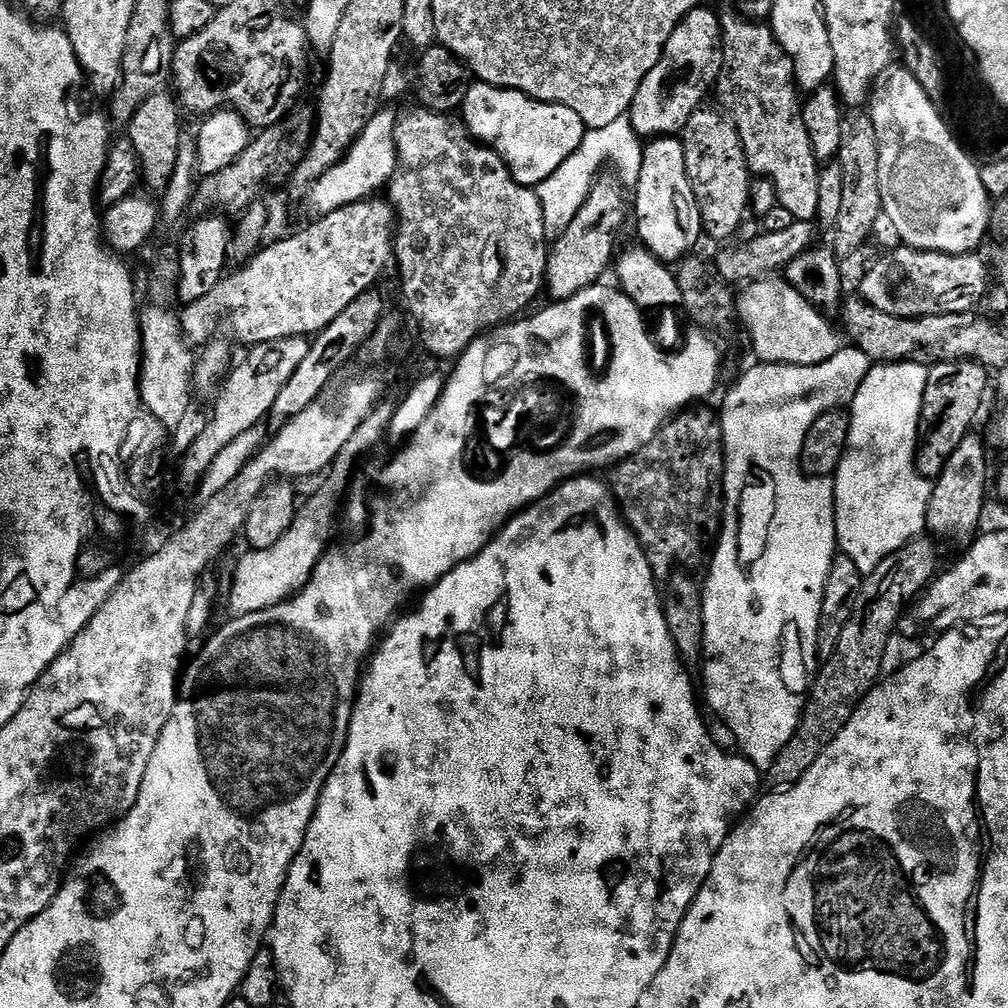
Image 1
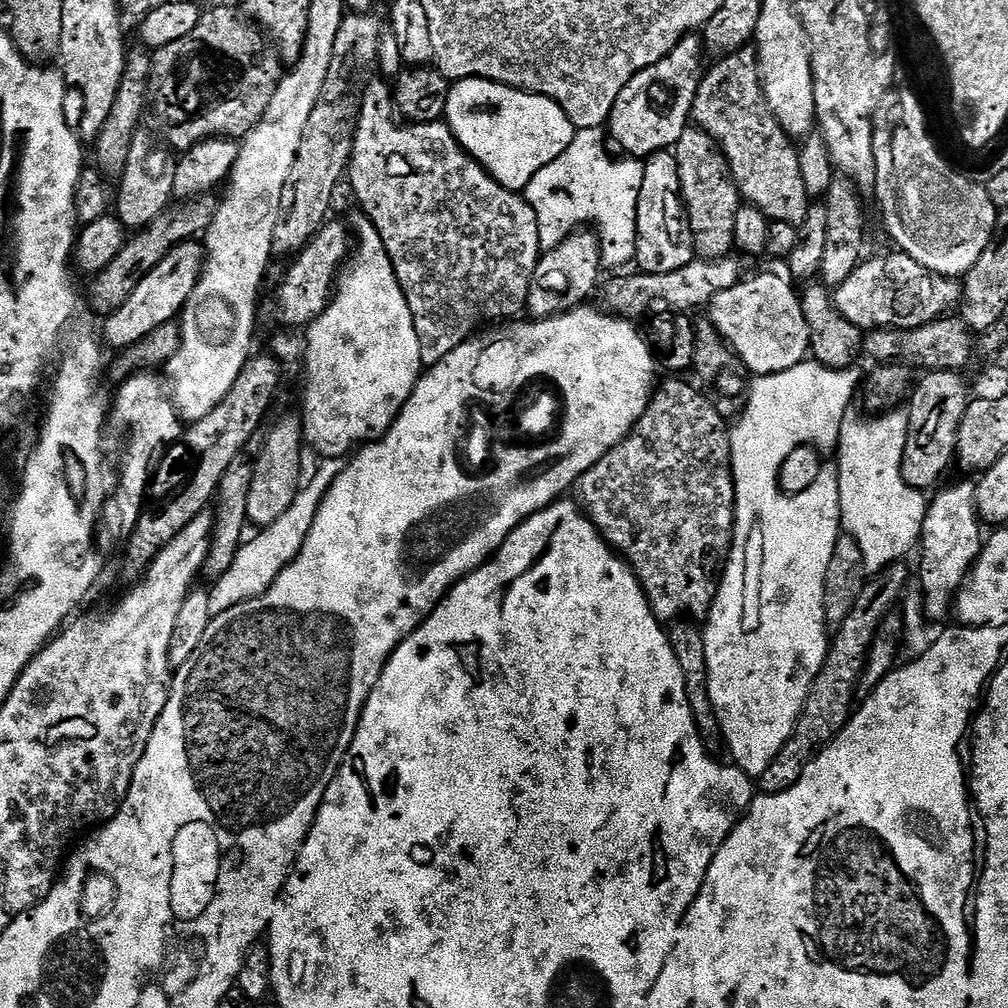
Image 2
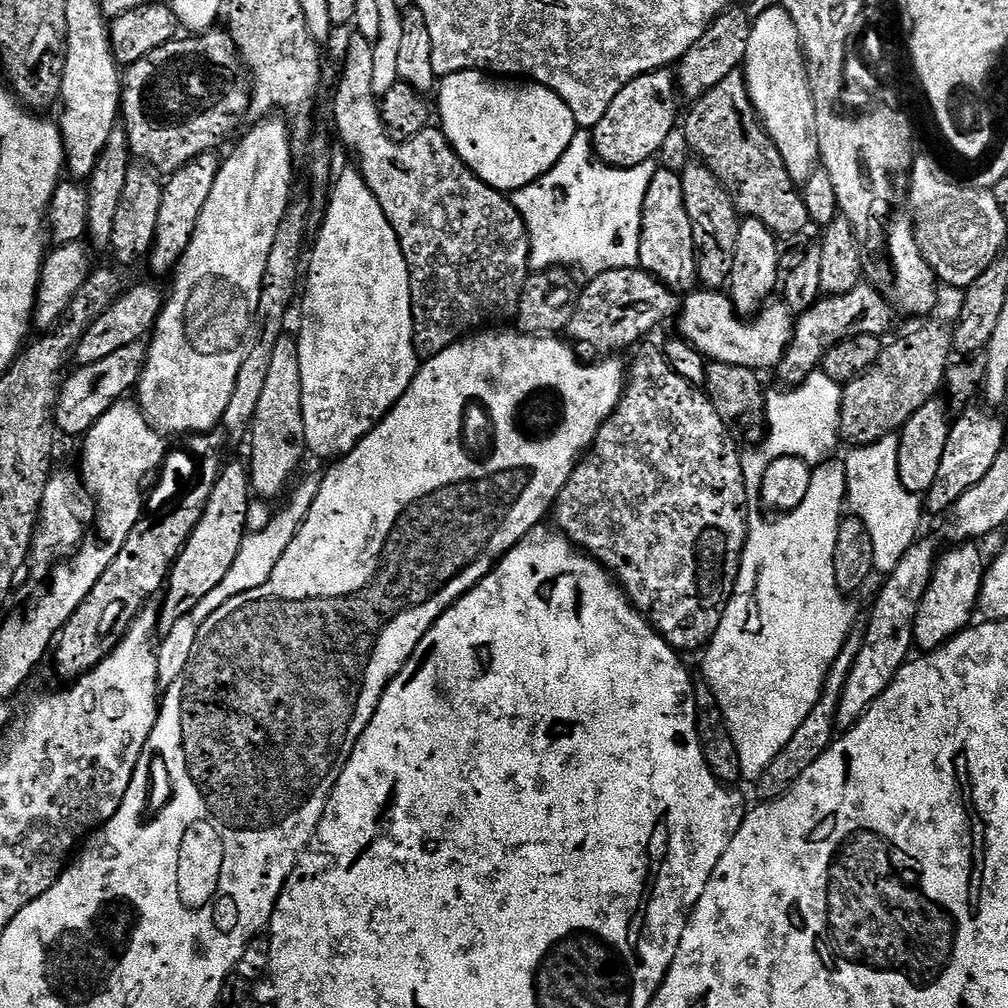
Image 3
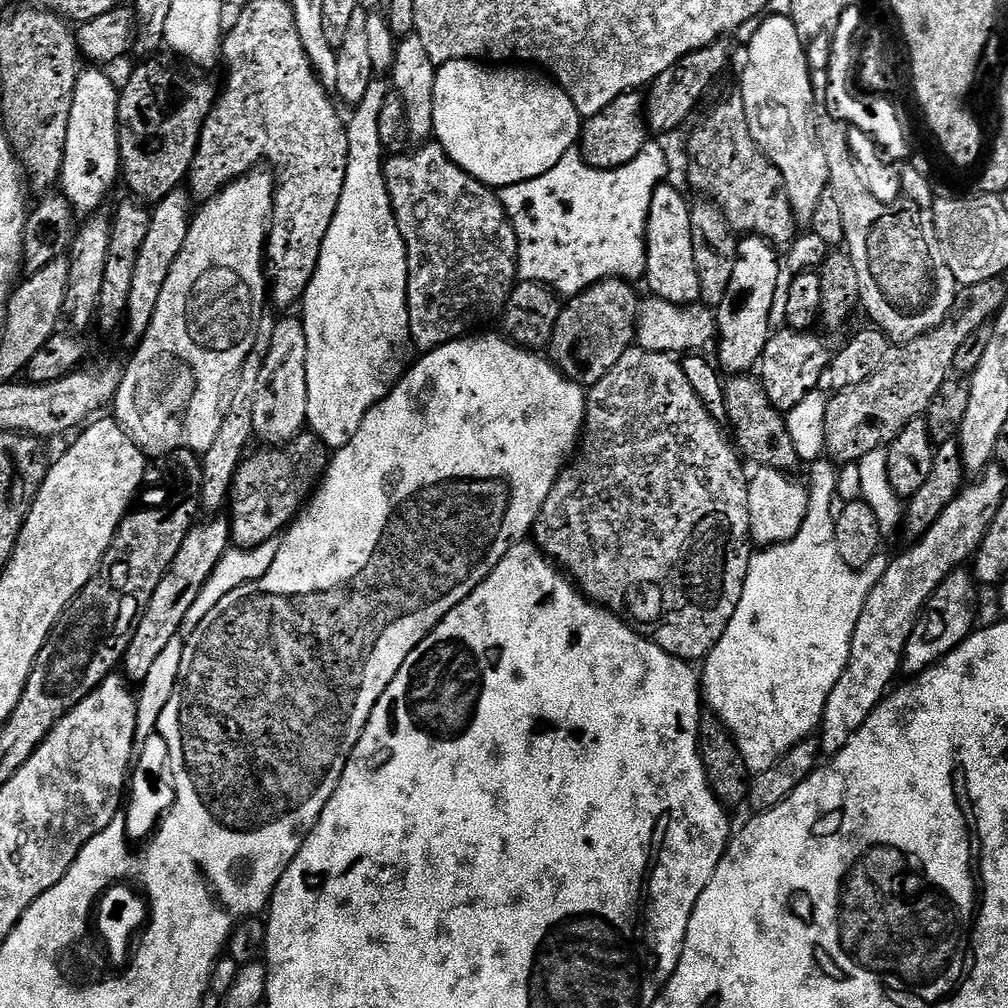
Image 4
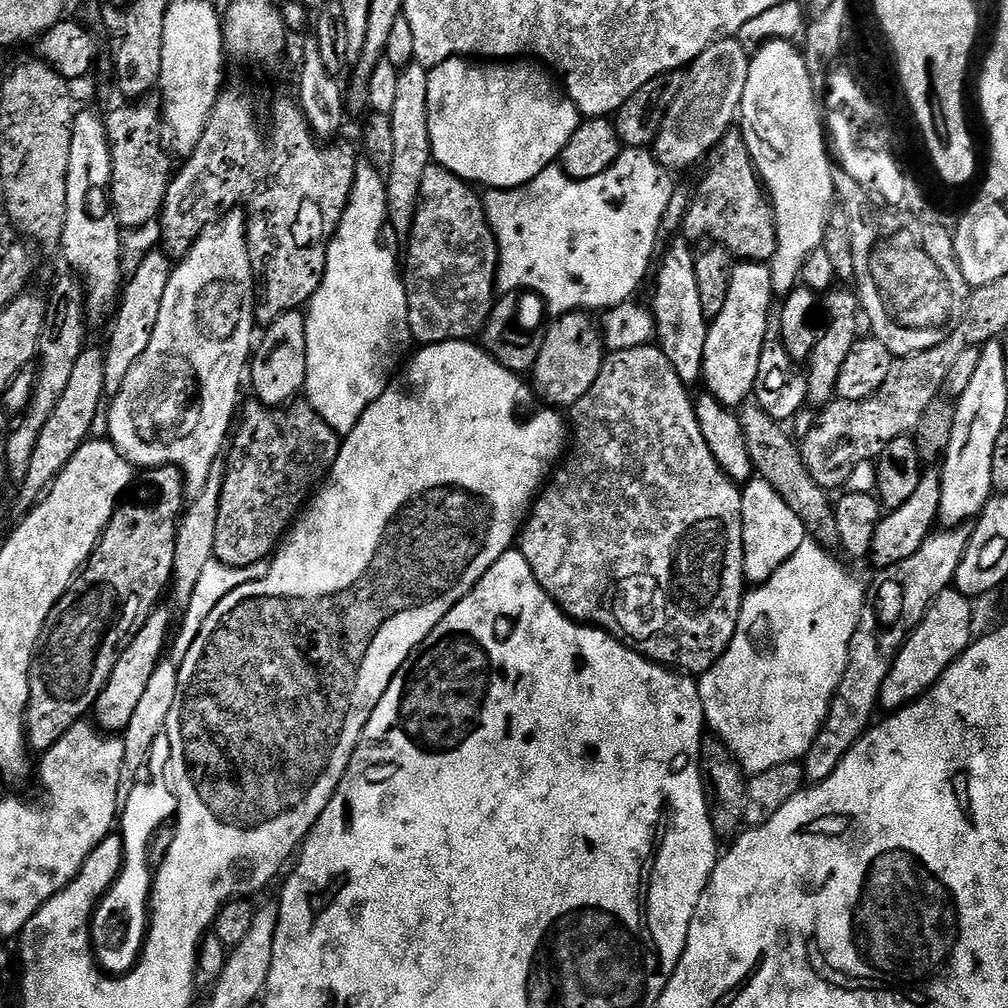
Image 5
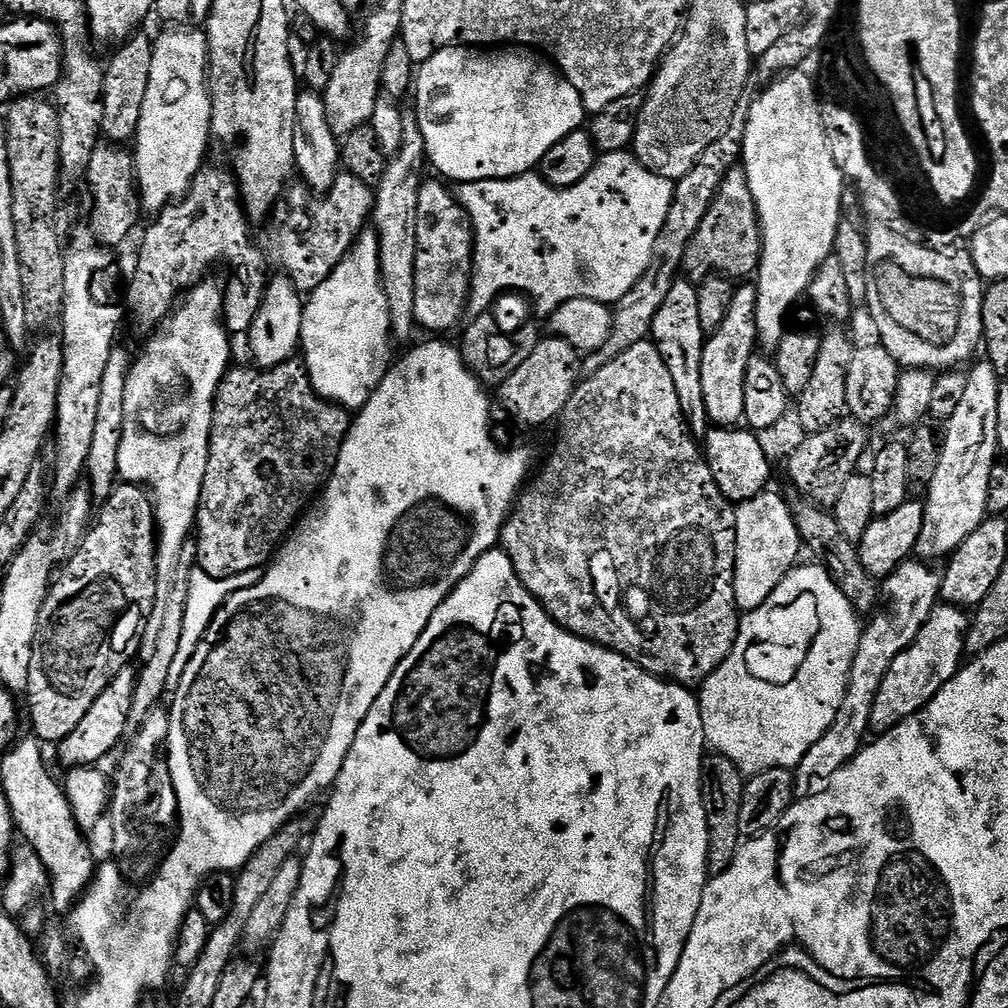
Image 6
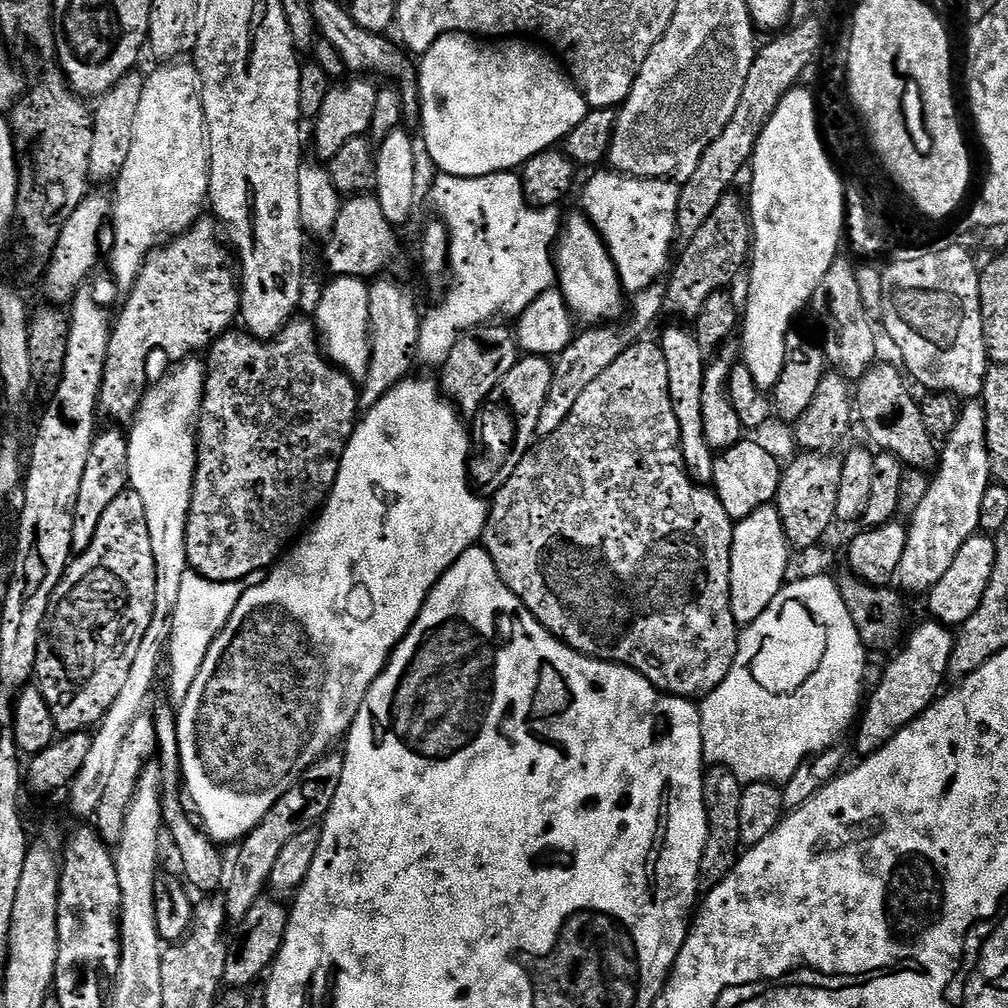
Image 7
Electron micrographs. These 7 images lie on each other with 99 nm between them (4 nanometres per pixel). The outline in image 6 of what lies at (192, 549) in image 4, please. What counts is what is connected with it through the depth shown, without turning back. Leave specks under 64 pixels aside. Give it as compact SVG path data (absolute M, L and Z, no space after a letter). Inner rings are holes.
M135 667L123 668L119 674L110 682L110 686L86 710L82 722L70 733L65 740L59 741L58 756L66 766L65 769L93 767L100 760L111 754L116 747L121 747L120 739L128 732L128 719L130 718L130 706L134 706L134 690L138 672Z

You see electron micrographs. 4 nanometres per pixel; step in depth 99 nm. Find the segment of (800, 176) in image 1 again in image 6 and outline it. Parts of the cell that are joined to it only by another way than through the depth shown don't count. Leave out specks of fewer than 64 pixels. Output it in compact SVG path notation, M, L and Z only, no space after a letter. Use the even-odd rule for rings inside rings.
M737 166L730 170L730 174L726 174L726 178L722 178L722 186L718 186L718 194L714 202L710 202L706 218L702 218L702 226L698 226L694 238L690 238L682 272L693 282L717 274L740 282L759 269L761 254L760 219L754 194L750 194L750 182L743 167Z

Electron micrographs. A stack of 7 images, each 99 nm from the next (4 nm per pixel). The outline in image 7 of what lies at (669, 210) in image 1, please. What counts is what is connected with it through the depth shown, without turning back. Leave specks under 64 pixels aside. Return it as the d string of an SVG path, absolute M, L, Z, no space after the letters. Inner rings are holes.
M680 326L684 328L668 328L665 330L661 336L658 336L658 343L662 354L666 354L666 378L670 378L670 402L674 406L674 418L678 418L678 434L680 435L680 449L682 450L682 458L684 459L684 465L688 471L688 477L693 480L698 485L701 486L711 486L714 482L714 466L716 465L717 453L712 451L710 442L706 442L706 434L704 433L702 427L702 382L704 381L704 370L706 367L706 353L702 350L702 346L698 346L696 341L695 331L688 326Z

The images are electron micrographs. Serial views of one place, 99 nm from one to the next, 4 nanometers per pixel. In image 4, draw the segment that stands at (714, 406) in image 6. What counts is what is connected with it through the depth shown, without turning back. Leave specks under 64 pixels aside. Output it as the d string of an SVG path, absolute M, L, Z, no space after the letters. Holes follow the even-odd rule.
M751 234L745 235L736 245L734 274L730 277L726 298L722 298L719 308L714 312L720 344L718 364L725 373L748 374L760 363L760 356L774 328L772 307L775 304L777 307L778 293L781 291L782 260L780 256L776 257L776 252L777 249L767 240Z

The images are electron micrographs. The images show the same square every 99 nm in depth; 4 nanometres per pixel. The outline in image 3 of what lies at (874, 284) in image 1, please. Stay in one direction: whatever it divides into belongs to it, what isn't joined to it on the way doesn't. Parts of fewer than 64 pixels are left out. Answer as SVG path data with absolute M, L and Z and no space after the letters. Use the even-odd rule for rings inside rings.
M862 282L854 290L841 296L824 296L810 310L799 313L792 329L792 341L779 364L775 375L780 375L781 385L795 386L801 384L810 374L823 365L824 355L833 348L837 340L848 340L852 336L883 337L883 332L892 328L893 307L878 289L868 282Z

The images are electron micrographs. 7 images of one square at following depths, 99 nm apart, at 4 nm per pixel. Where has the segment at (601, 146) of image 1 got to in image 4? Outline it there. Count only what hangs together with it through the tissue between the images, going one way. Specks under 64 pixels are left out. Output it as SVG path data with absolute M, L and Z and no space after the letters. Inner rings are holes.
M648 142L634 162L621 168L591 168L581 159L579 151L573 150L567 152L546 174L499 189L500 204L516 235L516 271L519 279L543 284L564 298L578 296L602 280L619 278L629 282L639 281L646 266L644 231L650 198L654 198L657 186L665 183L667 172L667 154L658 145Z

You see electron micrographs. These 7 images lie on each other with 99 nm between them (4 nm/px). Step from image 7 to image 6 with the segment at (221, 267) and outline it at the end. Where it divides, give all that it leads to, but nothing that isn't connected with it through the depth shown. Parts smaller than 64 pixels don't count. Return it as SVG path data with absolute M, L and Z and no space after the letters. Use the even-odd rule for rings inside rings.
M211 164L205 165L192 179L188 193L179 202L169 204L153 220L156 221L149 226L148 233L140 244L136 269L132 272L132 285L128 288L128 300L132 303L132 312L136 315L137 322L144 328L153 327L152 329L163 325L184 293L205 279L206 273L209 273L206 271L214 264L224 261L232 270L232 276L225 287L222 320L229 333L247 333L258 314L260 300L267 288L268 262L265 254L250 241L251 225L240 199L239 183L235 175L226 168L224 170Z

